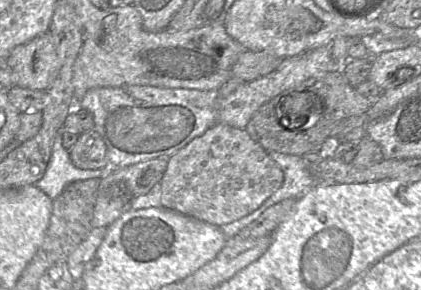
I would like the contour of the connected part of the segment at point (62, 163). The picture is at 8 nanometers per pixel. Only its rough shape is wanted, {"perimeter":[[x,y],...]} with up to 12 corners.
{"perimeter":[[57,132],[44,175],[35,185],[51,200],[71,182],[102,178],[116,168],[77,168]]}

